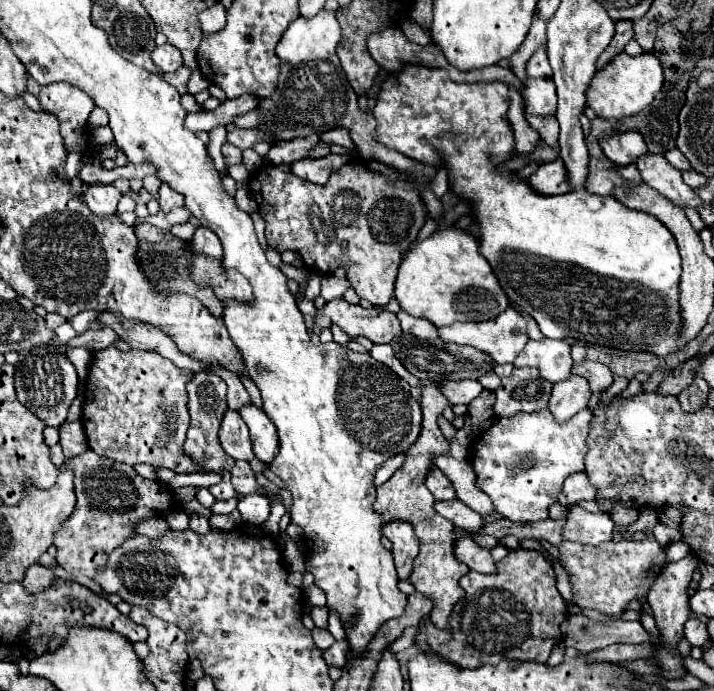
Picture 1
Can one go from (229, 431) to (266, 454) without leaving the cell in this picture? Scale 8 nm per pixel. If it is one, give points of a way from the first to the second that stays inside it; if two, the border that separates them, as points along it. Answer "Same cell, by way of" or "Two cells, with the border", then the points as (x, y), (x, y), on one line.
Two cells, with the border (239, 412), (240, 416), (242, 417), (242, 420), (244, 420), (244, 422), (248, 425), (249, 437), (253, 446), (255, 456)

